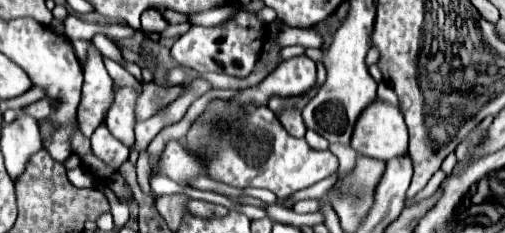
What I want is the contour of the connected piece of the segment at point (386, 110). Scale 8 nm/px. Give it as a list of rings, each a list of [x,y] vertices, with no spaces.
[[[375,100],[355,124],[355,134],[351,136],[351,148],[363,156],[379,158],[389,162],[407,154],[407,126],[403,114],[397,106]]]

